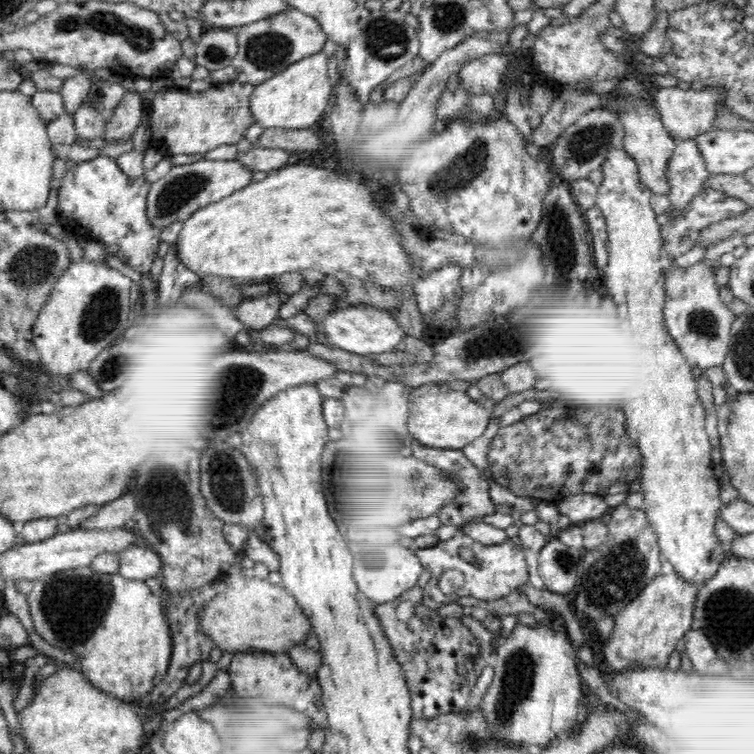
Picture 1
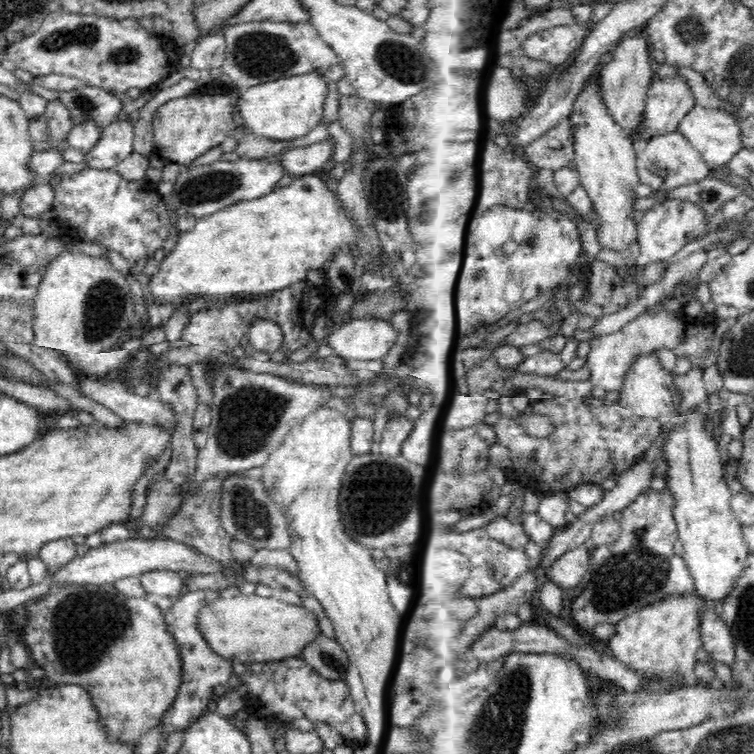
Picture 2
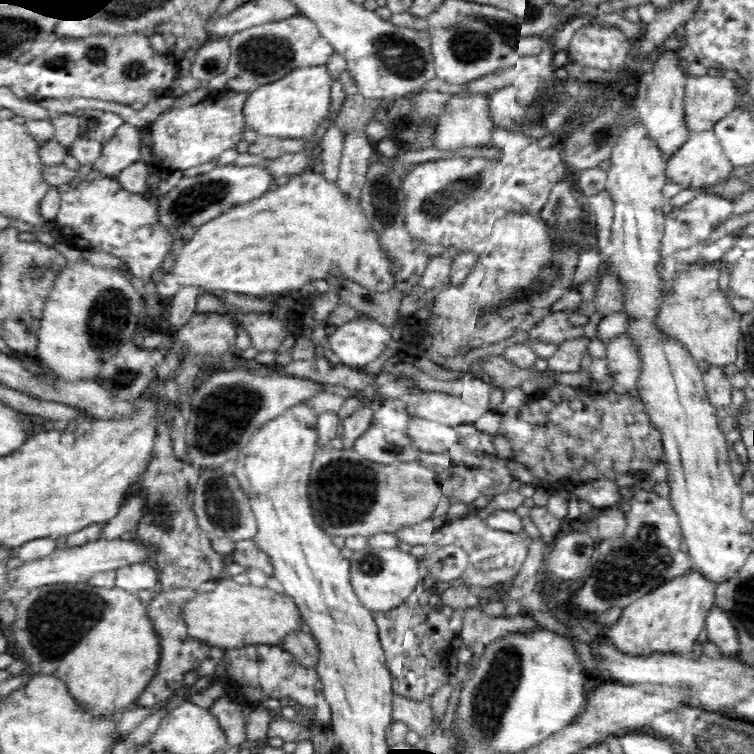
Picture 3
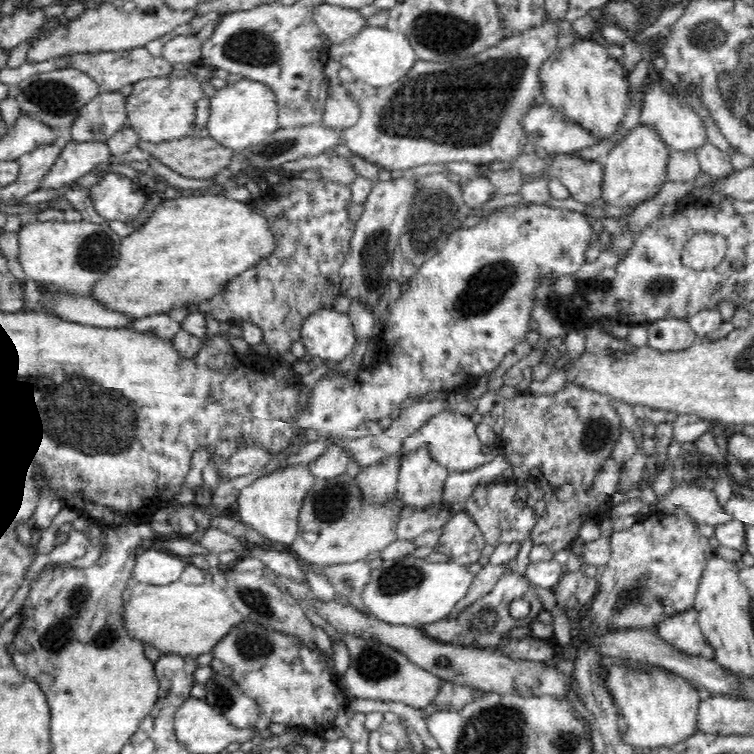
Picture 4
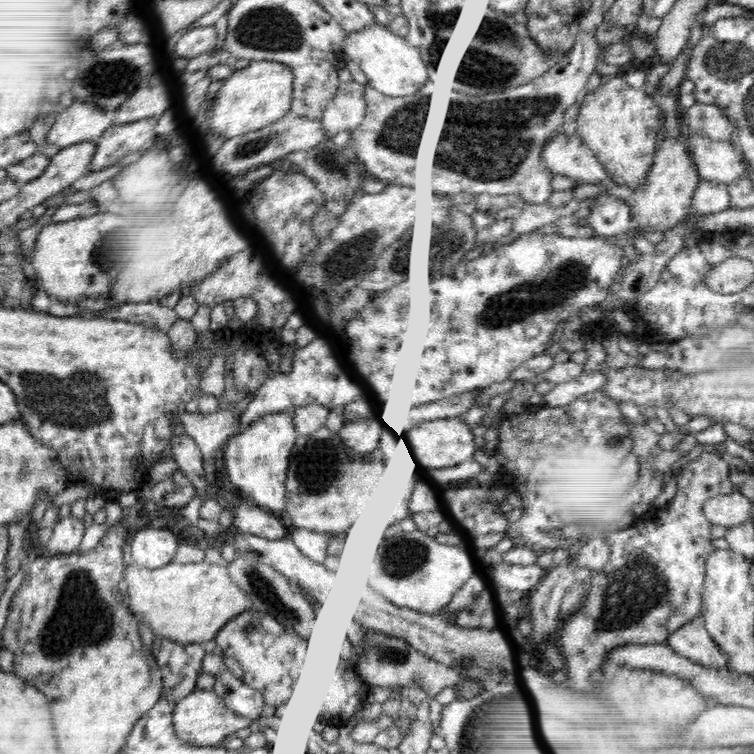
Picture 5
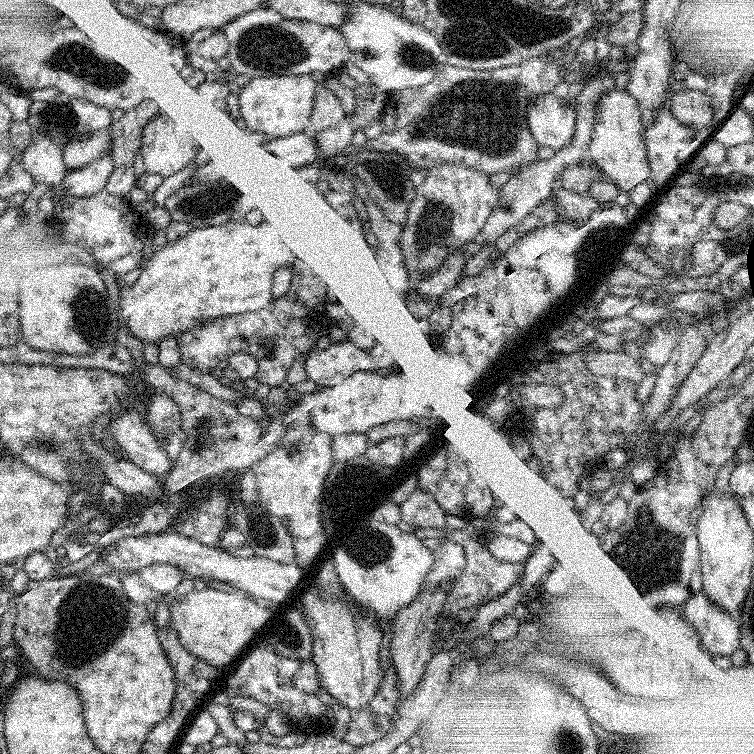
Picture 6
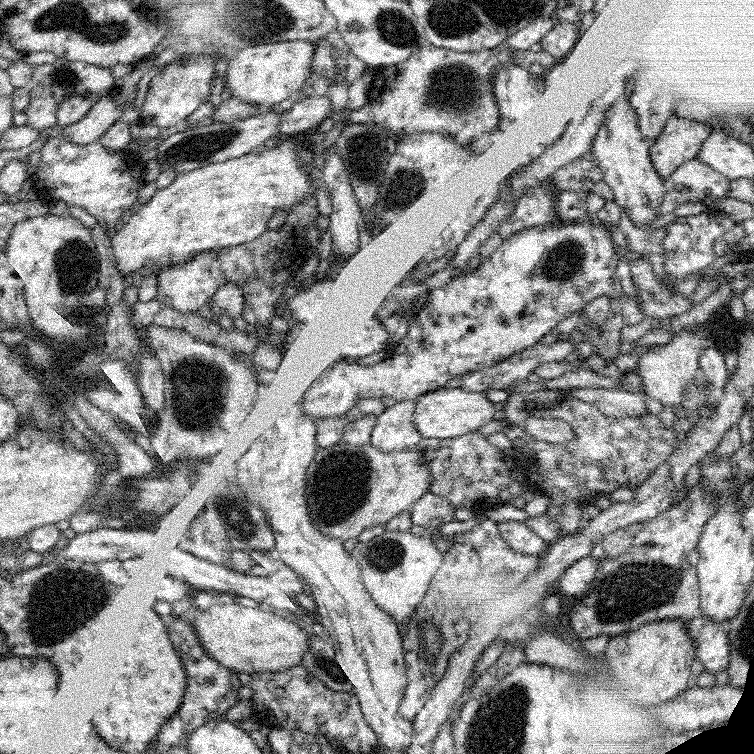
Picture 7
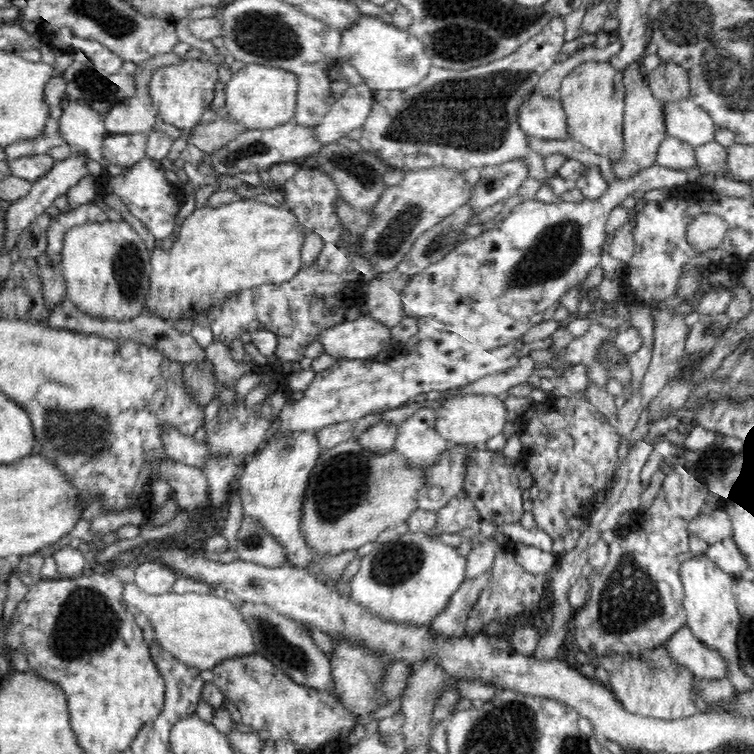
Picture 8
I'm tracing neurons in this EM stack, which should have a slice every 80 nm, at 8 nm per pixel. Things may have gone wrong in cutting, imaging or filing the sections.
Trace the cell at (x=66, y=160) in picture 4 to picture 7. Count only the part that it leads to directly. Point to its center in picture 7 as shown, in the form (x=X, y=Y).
(x=102, y=116)

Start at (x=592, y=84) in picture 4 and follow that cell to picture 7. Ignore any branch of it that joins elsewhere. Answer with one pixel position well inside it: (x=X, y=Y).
(x=623, y=155)

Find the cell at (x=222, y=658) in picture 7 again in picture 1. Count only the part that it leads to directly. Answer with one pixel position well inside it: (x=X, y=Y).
(x=248, y=615)

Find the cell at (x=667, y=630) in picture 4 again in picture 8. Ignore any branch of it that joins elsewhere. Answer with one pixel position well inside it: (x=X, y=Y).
(x=684, y=647)

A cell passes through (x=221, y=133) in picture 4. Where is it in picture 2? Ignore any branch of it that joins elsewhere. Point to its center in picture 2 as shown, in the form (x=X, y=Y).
(x=284, y=110)

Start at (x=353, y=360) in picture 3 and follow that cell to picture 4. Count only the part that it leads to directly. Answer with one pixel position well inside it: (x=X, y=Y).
(x=329, y=334)

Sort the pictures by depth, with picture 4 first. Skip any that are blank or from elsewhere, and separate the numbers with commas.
4, 5, 8, 6, 7, 2, 3, 1

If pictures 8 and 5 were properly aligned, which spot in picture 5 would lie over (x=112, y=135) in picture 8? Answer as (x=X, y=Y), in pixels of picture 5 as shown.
(x=118, y=126)

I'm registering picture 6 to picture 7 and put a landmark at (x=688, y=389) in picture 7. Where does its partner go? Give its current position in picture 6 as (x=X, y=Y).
(x=673, y=351)

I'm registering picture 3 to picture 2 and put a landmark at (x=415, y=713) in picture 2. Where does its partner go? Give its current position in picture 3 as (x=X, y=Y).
(x=410, y=680)

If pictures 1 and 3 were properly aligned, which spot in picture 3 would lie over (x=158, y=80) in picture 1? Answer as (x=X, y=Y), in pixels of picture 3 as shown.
(x=153, y=102)

